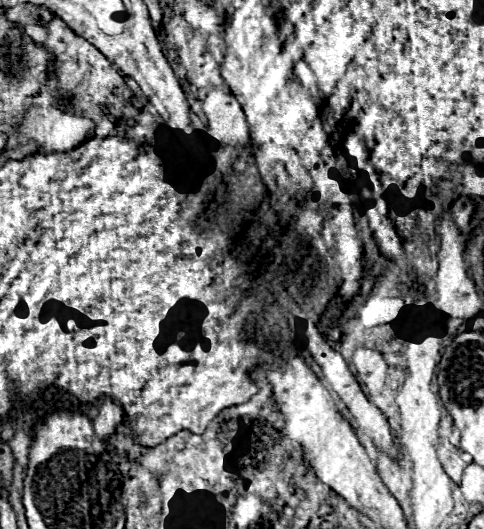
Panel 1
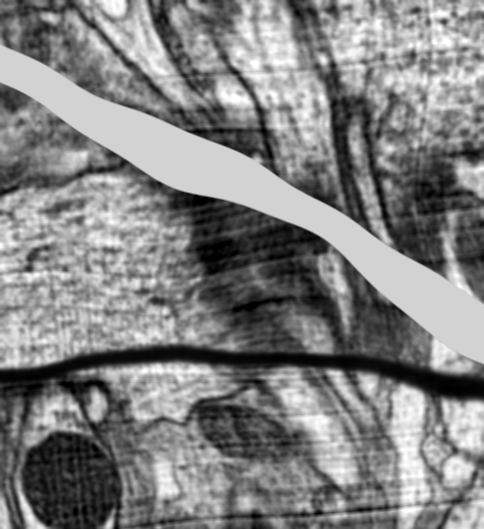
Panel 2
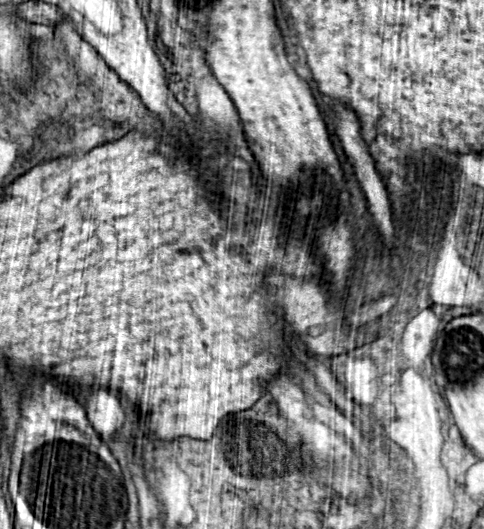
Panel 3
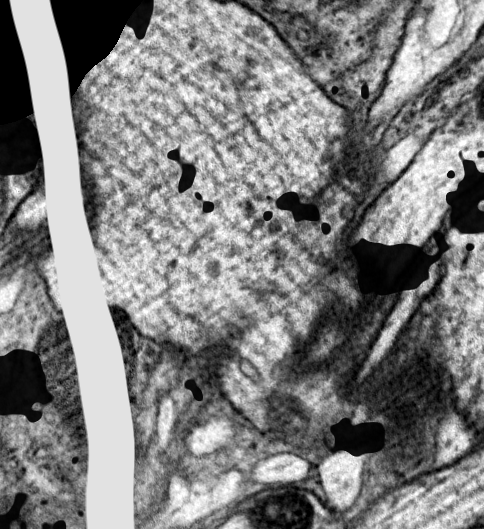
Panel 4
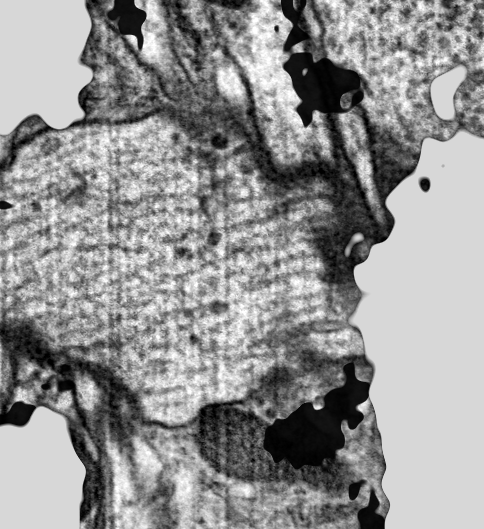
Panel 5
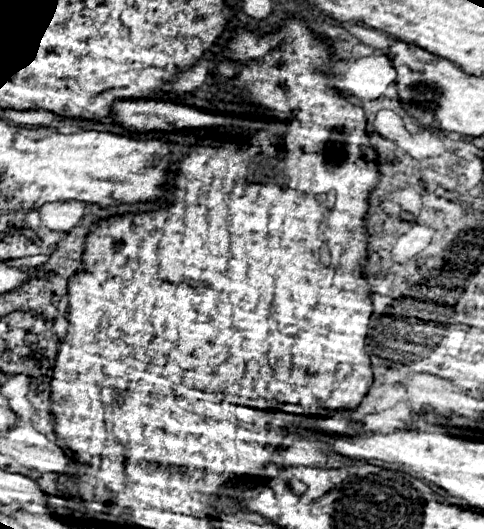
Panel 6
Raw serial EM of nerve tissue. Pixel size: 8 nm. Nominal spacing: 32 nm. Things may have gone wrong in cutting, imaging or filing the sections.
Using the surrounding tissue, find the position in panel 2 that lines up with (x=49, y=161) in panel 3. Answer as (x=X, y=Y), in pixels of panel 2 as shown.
(x=35, y=179)

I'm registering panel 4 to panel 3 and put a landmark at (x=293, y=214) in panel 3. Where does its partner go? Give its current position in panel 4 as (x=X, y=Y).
(x=334, y=280)

